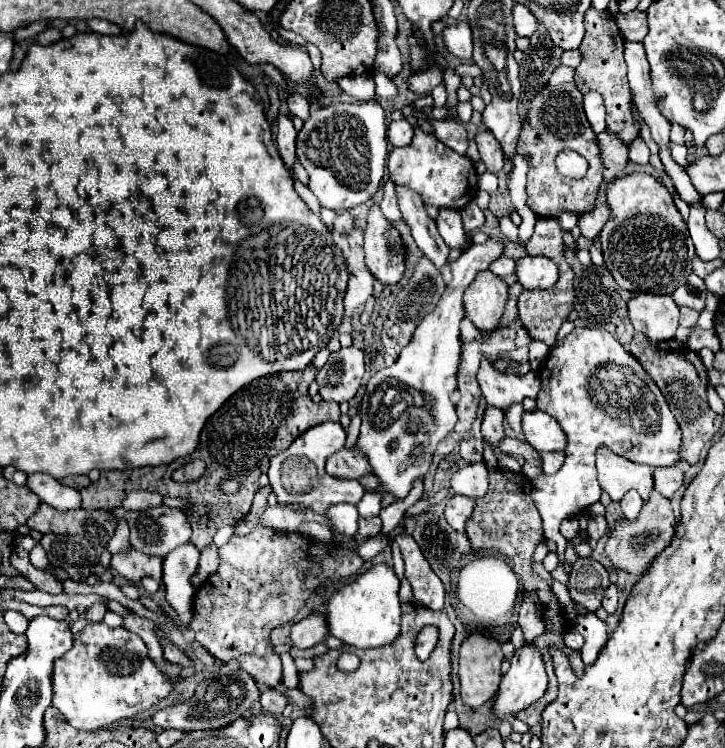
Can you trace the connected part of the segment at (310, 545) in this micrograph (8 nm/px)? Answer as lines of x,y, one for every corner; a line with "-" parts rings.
257,529
245,537
233,535
219,549
221,565
195,597
191,627
195,641
213,657
223,663
237,661
257,683
277,687
283,681
281,659
269,643
269,633
297,615
309,595
323,583
323,575
333,581
345,579
361,569
363,559
353,551
339,551
335,545
315,543
297,533

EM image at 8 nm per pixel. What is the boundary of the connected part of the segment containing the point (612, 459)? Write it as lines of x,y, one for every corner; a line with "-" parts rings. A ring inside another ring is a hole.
605,447
597,451
597,471
603,491
607,491
614,502
620,502
627,491
635,489
647,503
653,491
653,467
609,453

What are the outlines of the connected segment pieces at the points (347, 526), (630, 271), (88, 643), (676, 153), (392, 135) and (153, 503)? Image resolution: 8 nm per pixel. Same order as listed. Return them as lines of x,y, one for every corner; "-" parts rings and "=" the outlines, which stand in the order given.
337,503
331,505
327,511
327,517
333,521
333,531
339,533
347,533
347,535
355,535
357,533
357,521
359,521
359,513
355,505
349,503
=
631,173
609,183
607,205
611,215
601,229
599,241
605,265
621,289
639,293
673,293
683,285
693,271
691,259
695,247
667,187
647,173
=
105,623
87,625
53,669
53,707
65,715
69,725
85,731
111,727
115,721
139,715
171,691
173,681
149,657
145,641
123,627
111,629
=
670,141
670,148
671,148
671,157
673,157
673,161
677,163
677,165
681,165
683,169
687,169
687,153
685,152
684,145
682,144
675,144
=
405,119
399,121
391,121
387,127
387,141
393,147
407,147
411,143
413,137
413,125
=
133,491
125,497
123,507
129,511
143,511
143,509
151,509
151,507
159,507
163,501
161,495
151,493
151,491

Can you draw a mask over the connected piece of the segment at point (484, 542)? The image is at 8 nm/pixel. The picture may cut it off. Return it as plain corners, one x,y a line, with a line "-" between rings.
489,471
489,491
481,499
475,499
473,517
467,521
467,535
473,551
497,551
511,561
517,575
531,573
533,551
543,541
541,517
531,499
531,481
523,473

